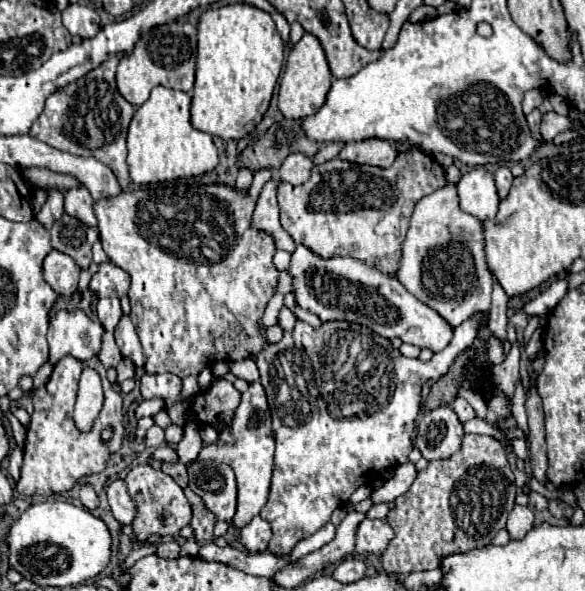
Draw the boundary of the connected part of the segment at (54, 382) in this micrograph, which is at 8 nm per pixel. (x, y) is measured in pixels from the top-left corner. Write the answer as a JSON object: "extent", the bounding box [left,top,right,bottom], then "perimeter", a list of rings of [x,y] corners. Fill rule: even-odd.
{"extent":[16,357,126,497],"perimeter":[[[62,357],[54,365],[54,371],[52,371],[48,383],[34,391],[34,413],[32,413],[32,421],[28,425],[22,477],[16,483],[16,491],[24,497],[50,497],[56,493],[70,491],[76,483],[80,483],[88,475],[102,473],[106,469],[110,455],[122,447],[122,441],[126,435],[122,417],[124,417],[122,395],[106,379],[106,367],[98,359],[82,363],[74,357]],[[84,367],[96,369],[98,375],[102,377],[102,385],[104,385],[104,407],[102,407],[98,419],[94,421],[92,429],[86,433],[78,431],[78,427],[72,421],[78,381],[80,381]],[[104,427],[114,429],[114,437],[110,443],[100,441],[100,433]]]}

